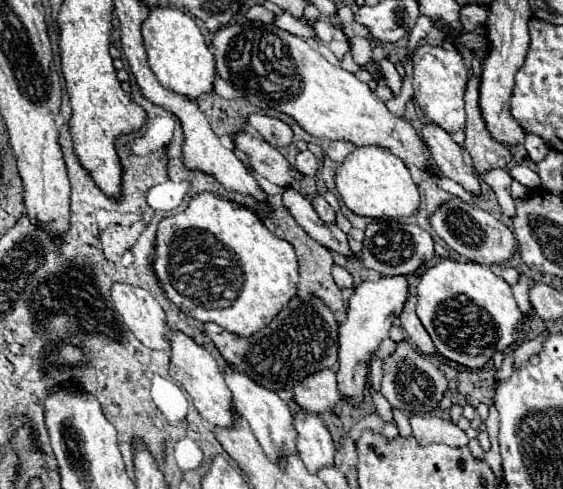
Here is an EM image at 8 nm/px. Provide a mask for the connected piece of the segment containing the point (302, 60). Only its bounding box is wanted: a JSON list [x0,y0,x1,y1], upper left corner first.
[212,21,434,171]

